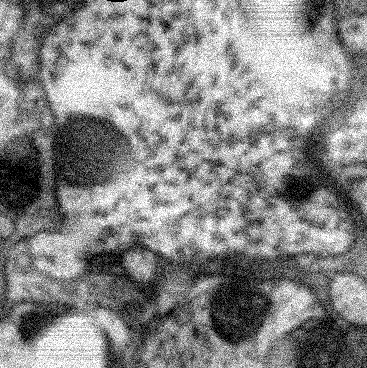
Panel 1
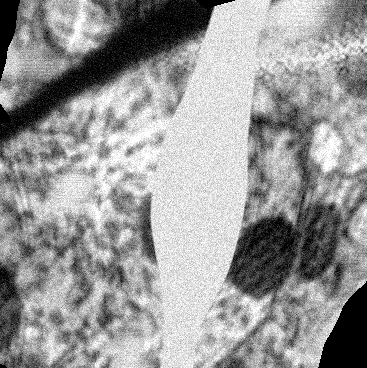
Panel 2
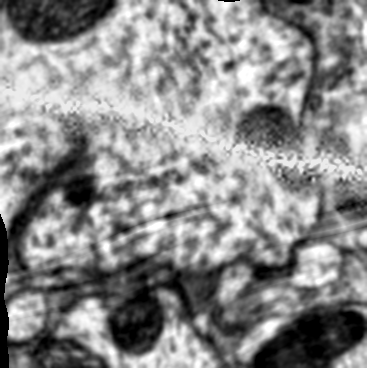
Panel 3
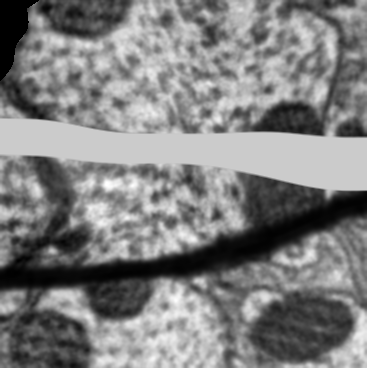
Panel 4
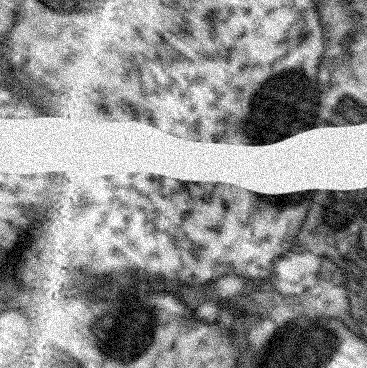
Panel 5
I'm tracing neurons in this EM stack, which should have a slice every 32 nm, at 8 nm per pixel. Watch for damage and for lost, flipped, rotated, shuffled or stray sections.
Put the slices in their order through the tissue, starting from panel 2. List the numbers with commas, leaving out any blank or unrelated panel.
2, 5, 1, 3, 4

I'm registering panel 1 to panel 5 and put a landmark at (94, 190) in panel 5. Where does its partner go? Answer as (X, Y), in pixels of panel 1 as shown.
(275, 178)

